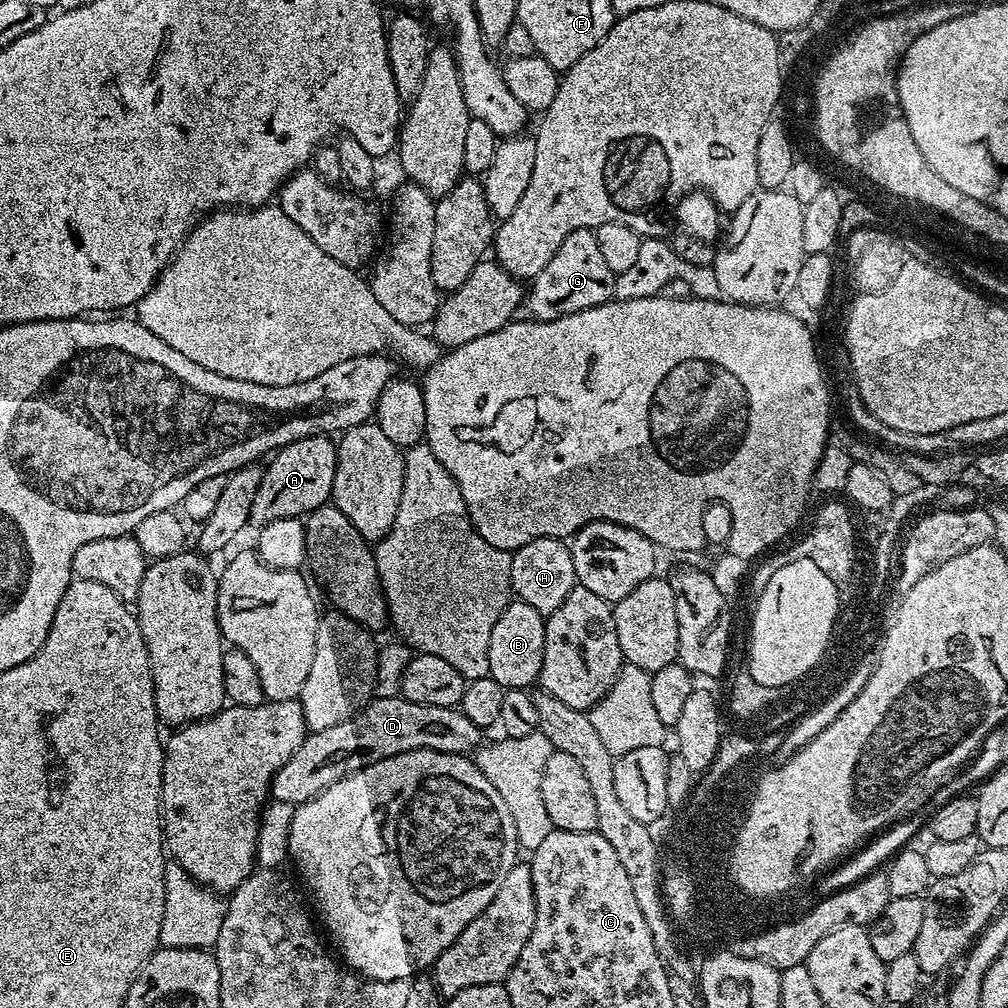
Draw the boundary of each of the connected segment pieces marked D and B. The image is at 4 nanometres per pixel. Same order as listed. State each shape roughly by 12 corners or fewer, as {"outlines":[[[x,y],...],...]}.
{"outlines":[[[380,696],[309,731],[272,779],[305,804],[394,754],[468,754],[482,730],[459,707]],[[513,599],[490,634],[488,675],[505,690],[539,681],[545,619]]]}

